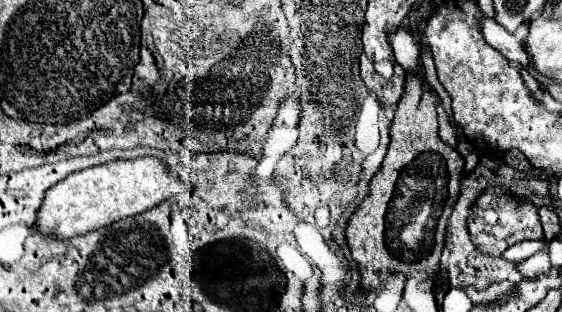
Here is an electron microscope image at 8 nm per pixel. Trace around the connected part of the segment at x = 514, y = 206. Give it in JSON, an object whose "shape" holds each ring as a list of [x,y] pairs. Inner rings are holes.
{"shape":[[[487,187],[479,195],[479,199],[471,207],[471,215],[467,219],[467,229],[469,229],[471,241],[475,243],[475,247],[491,257],[499,257],[507,247],[511,247],[519,241],[543,241],[545,239],[537,207],[533,203],[515,199],[503,187]]]}

